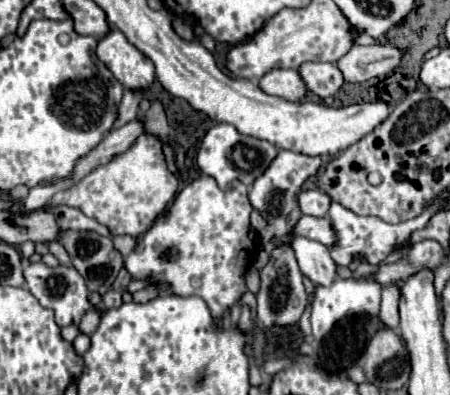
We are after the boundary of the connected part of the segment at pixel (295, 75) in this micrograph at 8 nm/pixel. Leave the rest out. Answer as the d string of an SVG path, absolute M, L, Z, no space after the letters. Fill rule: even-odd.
M270 70L260 78L258 86L266 94L274 94L290 102L304 102L308 94L308 90L304 88L304 80L300 80L298 70Z

